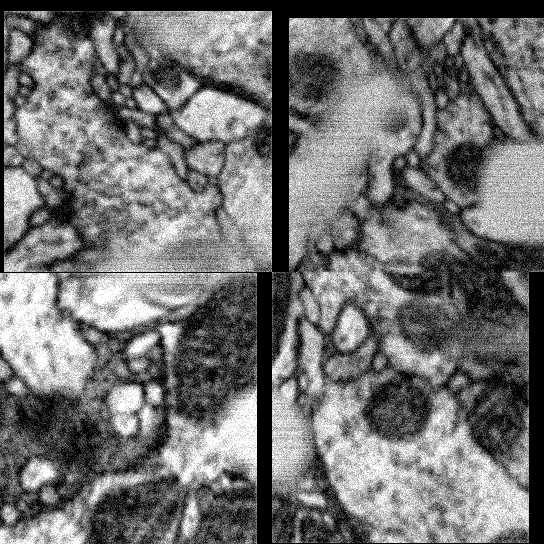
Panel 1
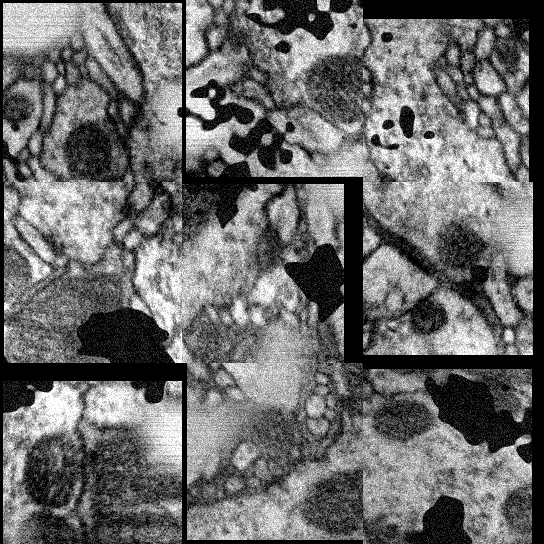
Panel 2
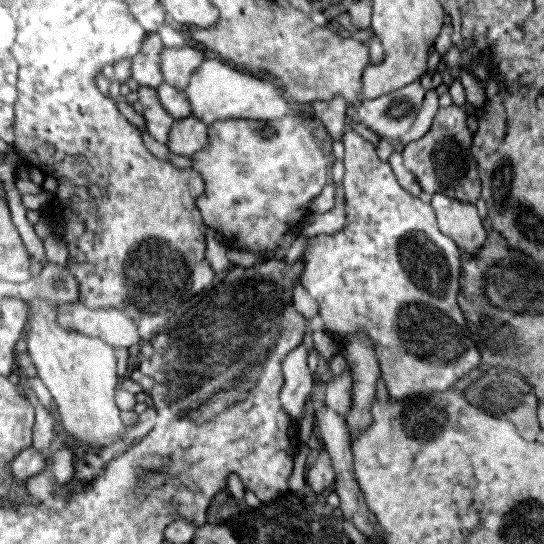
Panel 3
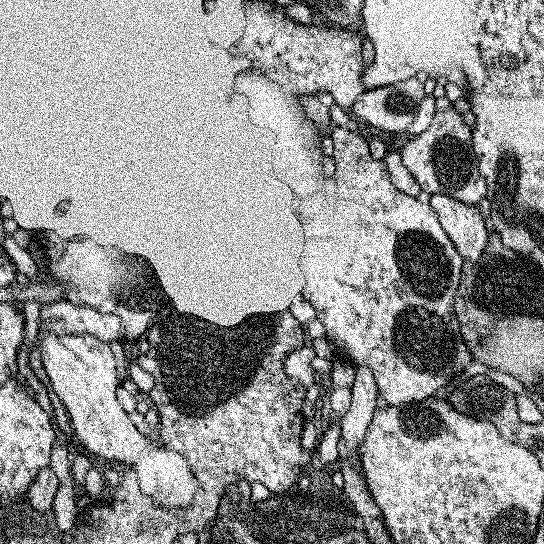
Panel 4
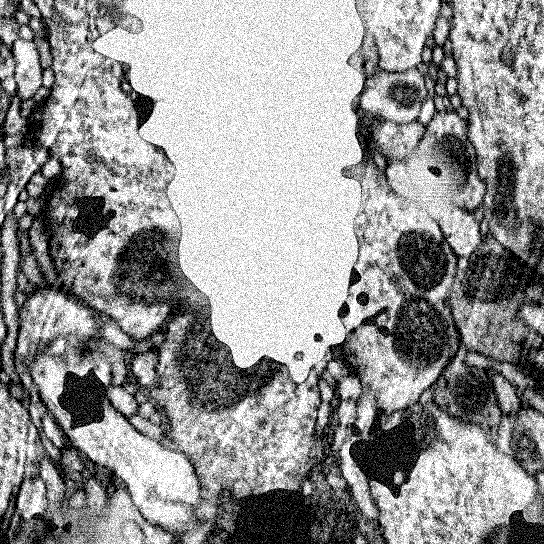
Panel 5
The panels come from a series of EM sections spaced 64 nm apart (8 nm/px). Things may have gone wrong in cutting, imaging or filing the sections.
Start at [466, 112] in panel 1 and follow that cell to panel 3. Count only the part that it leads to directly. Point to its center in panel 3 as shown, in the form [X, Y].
[447, 144]

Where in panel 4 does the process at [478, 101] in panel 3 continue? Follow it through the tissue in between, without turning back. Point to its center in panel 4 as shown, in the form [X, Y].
[456, 76]

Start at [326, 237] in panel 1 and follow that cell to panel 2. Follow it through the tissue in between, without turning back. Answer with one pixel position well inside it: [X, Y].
[132, 241]

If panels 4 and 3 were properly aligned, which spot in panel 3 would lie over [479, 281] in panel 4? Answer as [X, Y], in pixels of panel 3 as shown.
[481, 281]

